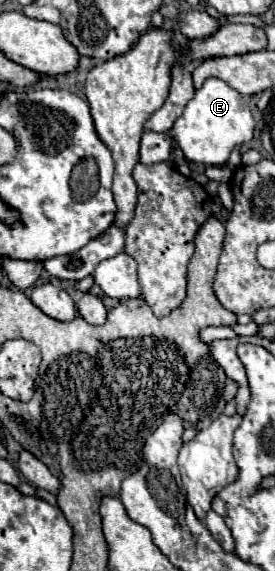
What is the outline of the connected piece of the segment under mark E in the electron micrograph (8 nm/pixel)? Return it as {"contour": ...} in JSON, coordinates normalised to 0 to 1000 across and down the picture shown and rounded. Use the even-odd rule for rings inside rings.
{"contour":[[[749,137],[742,151],[713,158],[705,172],[676,182],[662,203],[633,214],[625,235],[669,273],[713,287],[822,287],[858,252],[916,245],[924,207],[873,161],[836,154],[800,137]]]}

